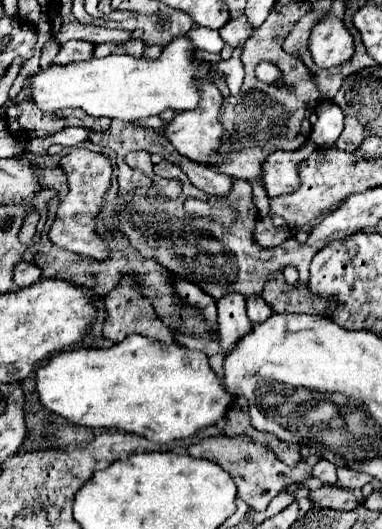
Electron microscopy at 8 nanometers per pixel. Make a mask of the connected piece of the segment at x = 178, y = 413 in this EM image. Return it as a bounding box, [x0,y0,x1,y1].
[36,335,232,443]

